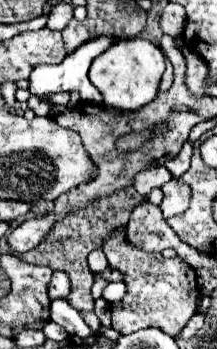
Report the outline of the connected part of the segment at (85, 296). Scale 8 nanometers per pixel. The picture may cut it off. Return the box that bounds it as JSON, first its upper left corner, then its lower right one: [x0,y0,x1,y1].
[20,188,144,312]

